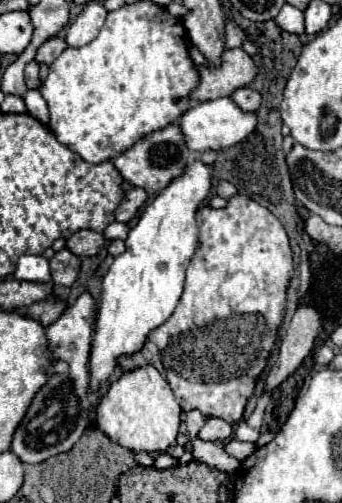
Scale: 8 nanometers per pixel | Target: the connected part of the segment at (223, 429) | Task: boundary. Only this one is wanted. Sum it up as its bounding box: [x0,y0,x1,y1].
[199,418,233,440]

